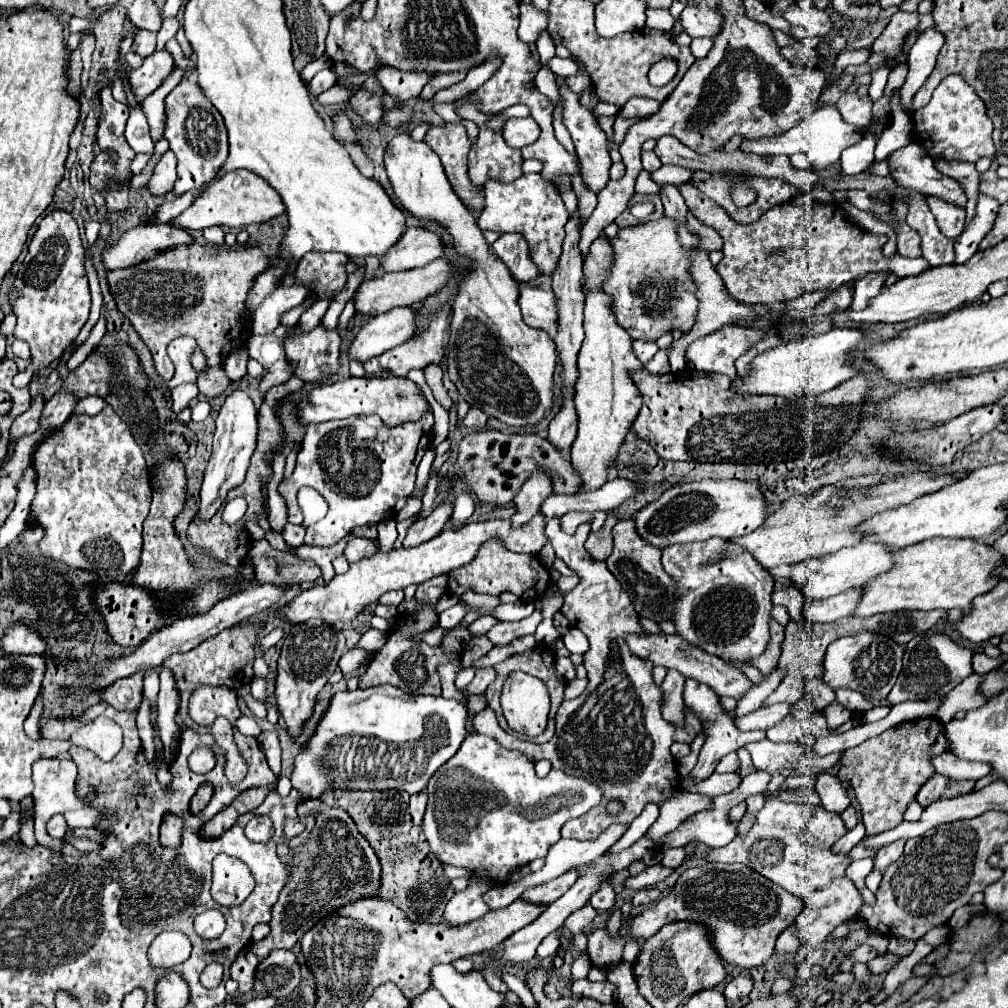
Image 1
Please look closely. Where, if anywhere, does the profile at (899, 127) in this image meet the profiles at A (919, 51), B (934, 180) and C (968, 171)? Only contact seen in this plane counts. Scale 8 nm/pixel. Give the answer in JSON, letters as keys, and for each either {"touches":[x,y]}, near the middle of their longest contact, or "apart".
{"A":{"touches":[900,102]},"B":{"touches":[897,148]},"C":"apart"}

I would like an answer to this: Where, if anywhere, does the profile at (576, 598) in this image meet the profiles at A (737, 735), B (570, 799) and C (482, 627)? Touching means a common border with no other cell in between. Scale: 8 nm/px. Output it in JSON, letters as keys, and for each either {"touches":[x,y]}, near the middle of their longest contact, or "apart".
{"A":{"touches":[696,716]},"B":{"touches":[503,745]},"C":"apart"}

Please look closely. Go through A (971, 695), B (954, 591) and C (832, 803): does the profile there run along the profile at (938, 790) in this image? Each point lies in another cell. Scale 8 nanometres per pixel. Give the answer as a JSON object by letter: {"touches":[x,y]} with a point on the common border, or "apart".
{"A":"apart","B":"apart","C":"apart"}

